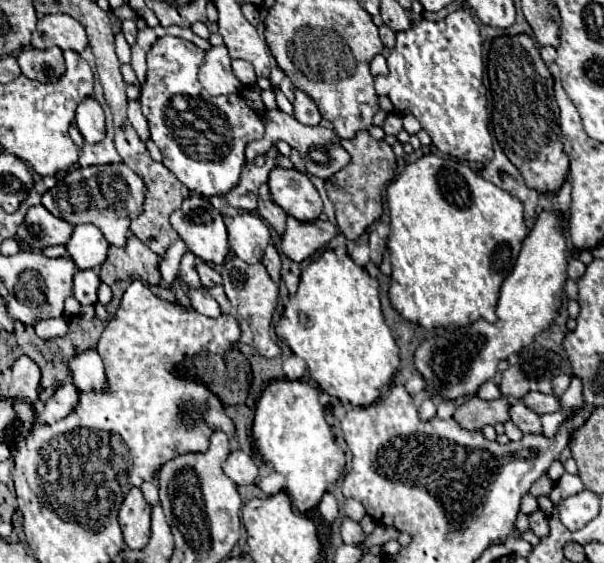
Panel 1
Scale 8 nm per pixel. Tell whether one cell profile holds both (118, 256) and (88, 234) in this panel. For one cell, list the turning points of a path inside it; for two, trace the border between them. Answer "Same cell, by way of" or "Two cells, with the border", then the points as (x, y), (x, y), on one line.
Two cells, with the border (97, 270), (98, 268), (101, 268), (101, 265), (103, 265), (103, 263), (105, 263), (105, 261), (107, 260), (110, 245)

